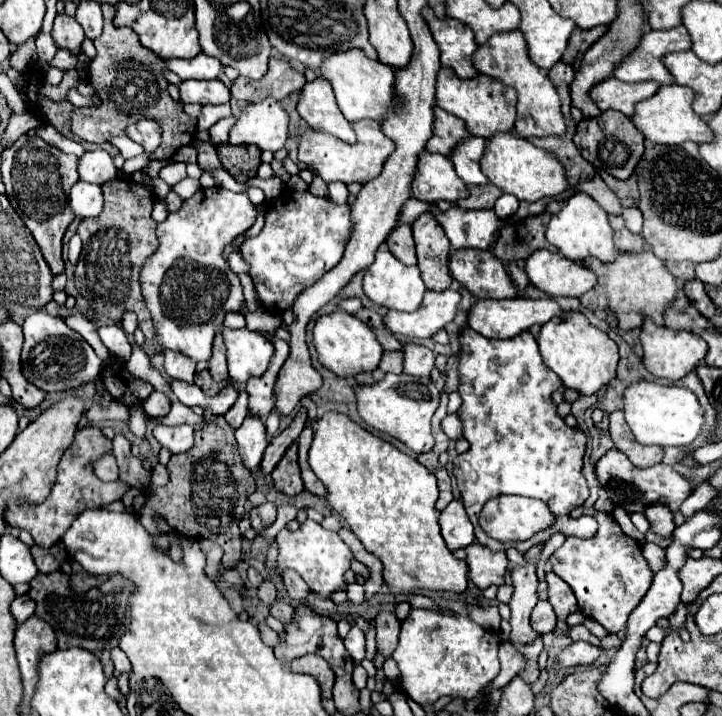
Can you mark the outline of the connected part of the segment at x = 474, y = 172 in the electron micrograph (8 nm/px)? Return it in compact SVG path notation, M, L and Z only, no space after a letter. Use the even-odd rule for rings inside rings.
M469 137L457 143L453 147L453 153L449 155L457 175L467 183L467 185L485 185L487 177L479 169L479 159L483 155L485 139L483 137Z

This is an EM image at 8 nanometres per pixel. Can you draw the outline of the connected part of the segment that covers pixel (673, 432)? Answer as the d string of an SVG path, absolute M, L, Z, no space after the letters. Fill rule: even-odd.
M637 381L623 391L623 413L629 429L641 445L689 447L701 433L705 419L703 409L687 387L663 385L655 381Z

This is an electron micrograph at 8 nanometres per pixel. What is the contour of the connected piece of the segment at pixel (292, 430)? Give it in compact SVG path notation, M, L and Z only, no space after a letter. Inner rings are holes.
M299 409L299 413L293 419L293 423L283 433L279 433L277 437L273 437L269 441L269 447L267 447L267 451L263 455L263 461L261 461L261 473L263 475L269 475L275 469L275 465L281 461L281 457L291 447L291 443L297 441L297 437L303 431L305 423L307 423L307 411L305 409Z

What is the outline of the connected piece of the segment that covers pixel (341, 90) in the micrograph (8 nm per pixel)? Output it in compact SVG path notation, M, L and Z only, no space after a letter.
M349 49L349 51L329 55L321 63L321 75L325 79L329 79L329 83L333 85L339 109L345 115L345 119L351 123L359 121L359 119L381 121L385 117L387 109L395 101L395 93L393 93L395 71L393 71L393 67L387 67L379 61L369 59L361 49Z

